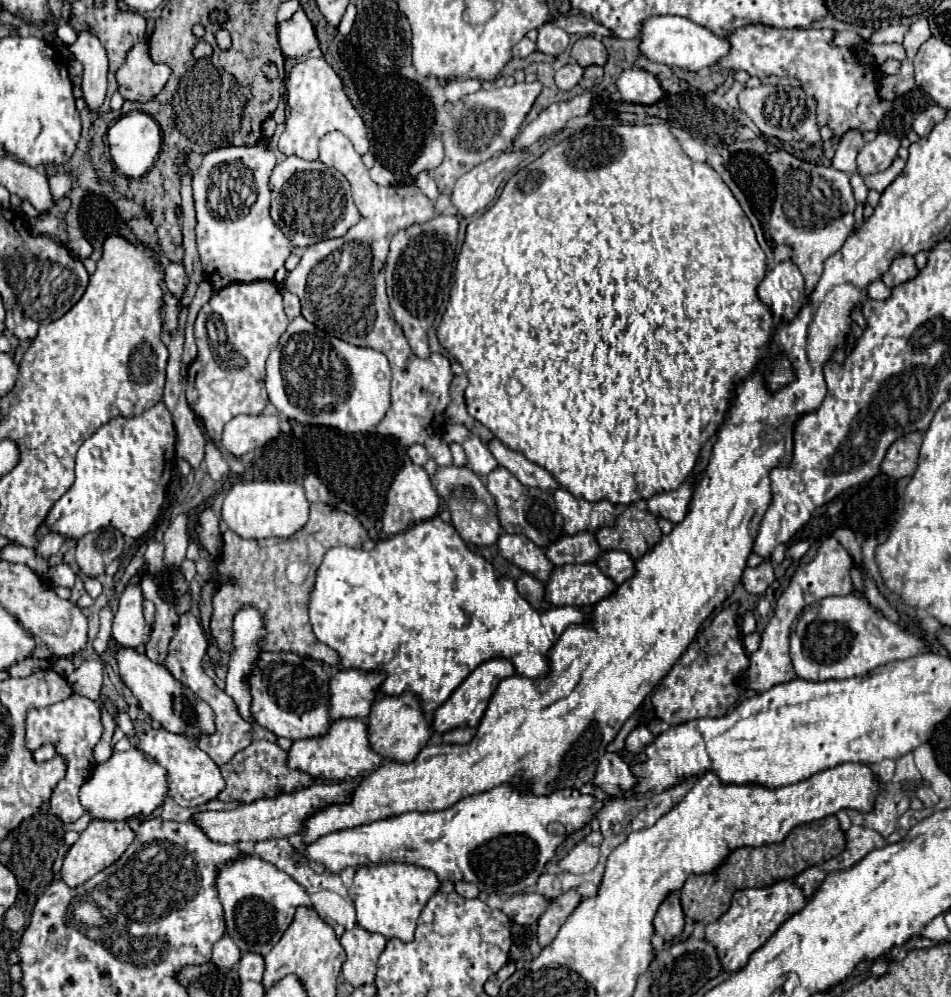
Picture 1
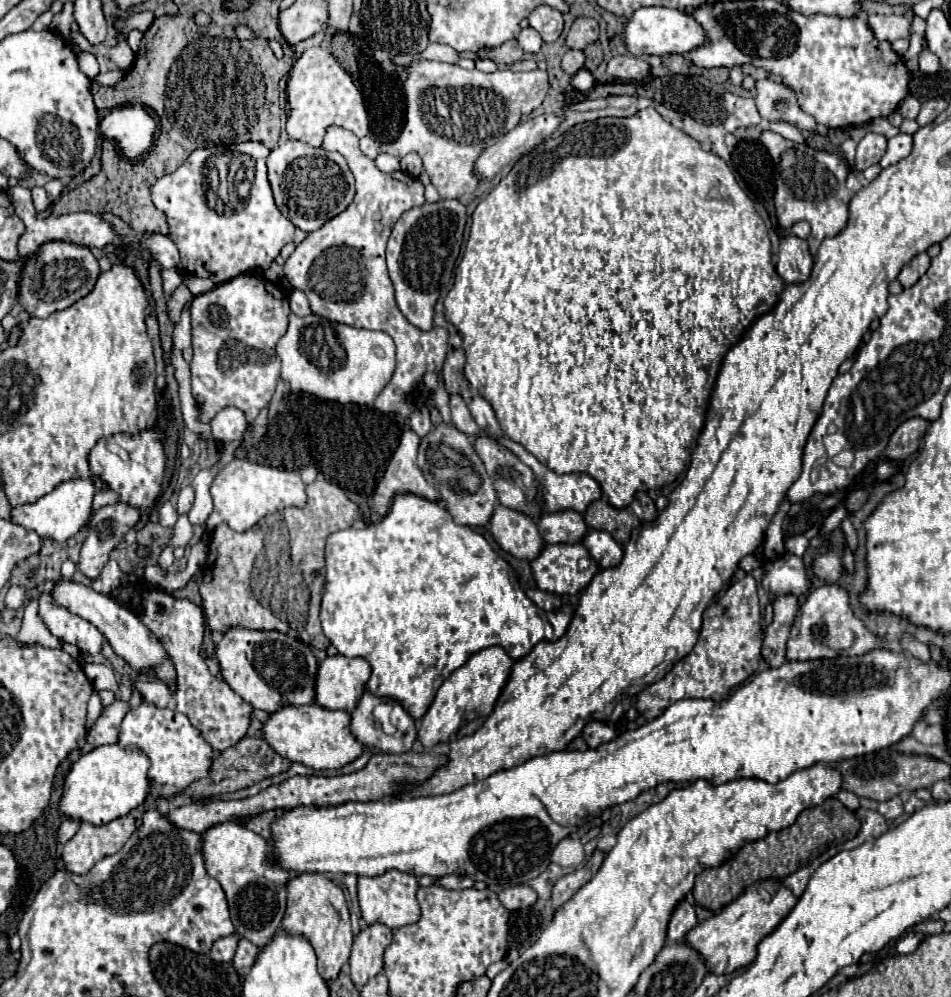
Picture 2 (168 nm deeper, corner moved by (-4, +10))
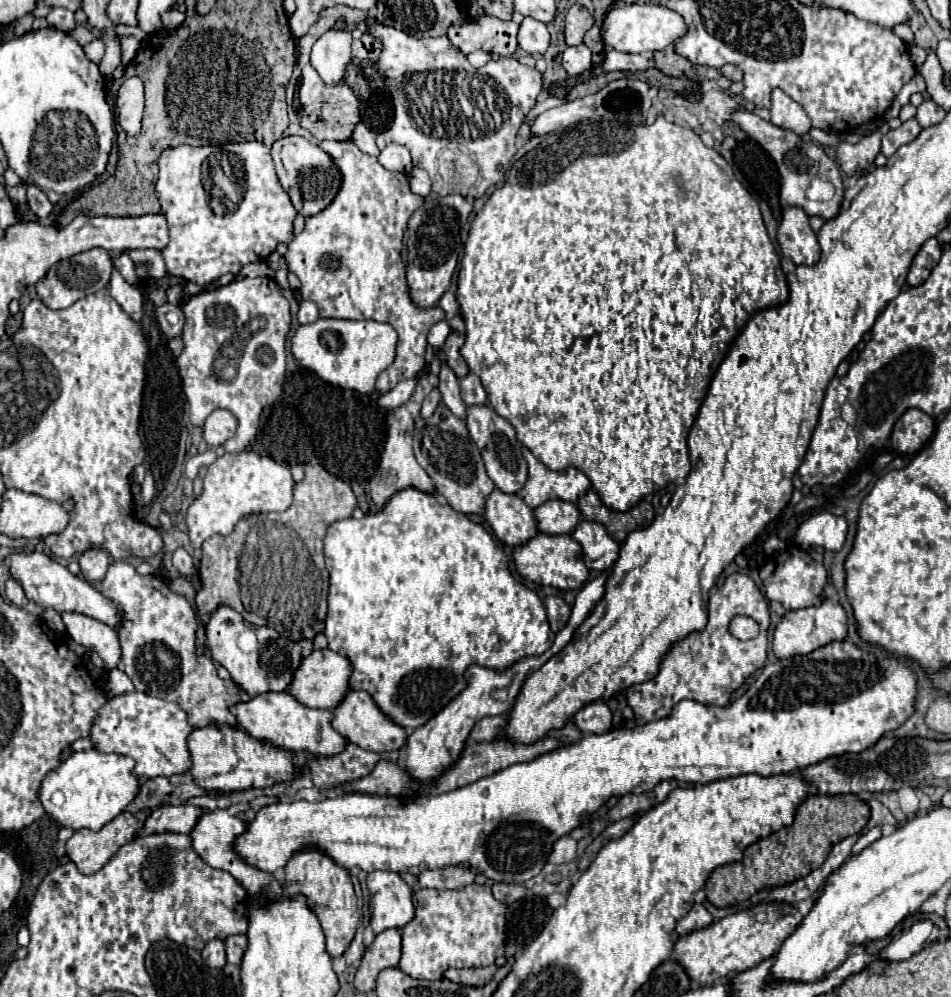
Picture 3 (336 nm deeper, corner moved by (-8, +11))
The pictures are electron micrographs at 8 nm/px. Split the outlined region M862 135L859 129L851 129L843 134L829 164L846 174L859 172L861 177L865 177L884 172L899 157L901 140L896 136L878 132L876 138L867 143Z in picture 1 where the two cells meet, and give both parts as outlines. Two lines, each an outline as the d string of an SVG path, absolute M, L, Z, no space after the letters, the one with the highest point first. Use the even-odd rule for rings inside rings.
M851 129L843 134L829 164L849 175L858 173L858 153L867 144L862 135L863 132L859 129Z
M878 132L876 138L868 142L858 153L857 163L860 176L884 172L899 157L900 146L901 140L896 136Z

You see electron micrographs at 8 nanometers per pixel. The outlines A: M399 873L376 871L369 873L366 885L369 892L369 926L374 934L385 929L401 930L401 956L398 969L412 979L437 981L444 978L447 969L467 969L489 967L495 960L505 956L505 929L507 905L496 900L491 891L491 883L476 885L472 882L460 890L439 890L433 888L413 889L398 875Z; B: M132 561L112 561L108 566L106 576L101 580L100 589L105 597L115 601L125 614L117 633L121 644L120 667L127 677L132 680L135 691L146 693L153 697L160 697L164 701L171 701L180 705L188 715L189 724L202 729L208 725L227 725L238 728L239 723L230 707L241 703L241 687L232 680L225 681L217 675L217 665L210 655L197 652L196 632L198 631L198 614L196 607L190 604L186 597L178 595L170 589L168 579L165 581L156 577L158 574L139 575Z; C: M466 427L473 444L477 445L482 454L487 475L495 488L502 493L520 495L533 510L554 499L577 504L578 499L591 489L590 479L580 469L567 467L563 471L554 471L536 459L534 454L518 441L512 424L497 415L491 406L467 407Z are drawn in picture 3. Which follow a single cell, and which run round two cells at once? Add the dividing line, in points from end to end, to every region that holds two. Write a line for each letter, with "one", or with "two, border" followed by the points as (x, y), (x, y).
A: two, border (414, 889), (412, 891), (414, 916), (401, 930)
B: one
C: two, border (523, 446), (521, 451), (527, 463), (527, 478), (520, 490), (520, 494)

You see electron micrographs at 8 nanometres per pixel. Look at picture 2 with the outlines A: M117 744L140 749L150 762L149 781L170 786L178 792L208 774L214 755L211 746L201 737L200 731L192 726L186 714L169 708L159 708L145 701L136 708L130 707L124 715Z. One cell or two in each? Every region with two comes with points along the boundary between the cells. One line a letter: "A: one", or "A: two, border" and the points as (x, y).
A: one

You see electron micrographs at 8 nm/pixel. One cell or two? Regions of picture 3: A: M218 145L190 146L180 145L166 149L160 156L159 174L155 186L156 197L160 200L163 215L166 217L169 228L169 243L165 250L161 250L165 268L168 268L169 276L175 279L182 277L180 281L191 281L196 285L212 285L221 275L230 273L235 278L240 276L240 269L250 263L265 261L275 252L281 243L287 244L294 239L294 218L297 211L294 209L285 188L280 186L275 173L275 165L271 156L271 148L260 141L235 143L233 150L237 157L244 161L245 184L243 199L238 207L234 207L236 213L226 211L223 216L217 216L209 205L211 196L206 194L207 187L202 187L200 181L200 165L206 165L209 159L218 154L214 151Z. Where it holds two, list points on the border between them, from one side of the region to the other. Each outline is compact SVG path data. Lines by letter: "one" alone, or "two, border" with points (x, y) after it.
A: one

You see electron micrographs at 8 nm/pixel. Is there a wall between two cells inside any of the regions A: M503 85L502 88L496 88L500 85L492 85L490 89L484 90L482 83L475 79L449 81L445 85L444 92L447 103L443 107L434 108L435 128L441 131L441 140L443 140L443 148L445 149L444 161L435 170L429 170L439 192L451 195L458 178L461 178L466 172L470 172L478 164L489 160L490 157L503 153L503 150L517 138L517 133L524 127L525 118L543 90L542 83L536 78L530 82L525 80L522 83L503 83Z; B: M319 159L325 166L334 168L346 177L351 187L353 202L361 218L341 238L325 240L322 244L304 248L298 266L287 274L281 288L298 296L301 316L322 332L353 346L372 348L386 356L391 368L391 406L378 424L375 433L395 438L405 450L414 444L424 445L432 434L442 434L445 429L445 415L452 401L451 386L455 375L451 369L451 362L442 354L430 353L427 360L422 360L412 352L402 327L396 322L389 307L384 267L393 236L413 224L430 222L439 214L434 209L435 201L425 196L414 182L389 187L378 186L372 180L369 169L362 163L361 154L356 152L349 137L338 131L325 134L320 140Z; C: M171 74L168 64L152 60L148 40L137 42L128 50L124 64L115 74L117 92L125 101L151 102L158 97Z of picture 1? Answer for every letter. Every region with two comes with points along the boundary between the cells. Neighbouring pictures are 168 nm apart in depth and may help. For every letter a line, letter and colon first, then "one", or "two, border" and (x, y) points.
A: two, border (481, 89), (465, 95), (453, 104), (447, 103)
B: one
C: one

